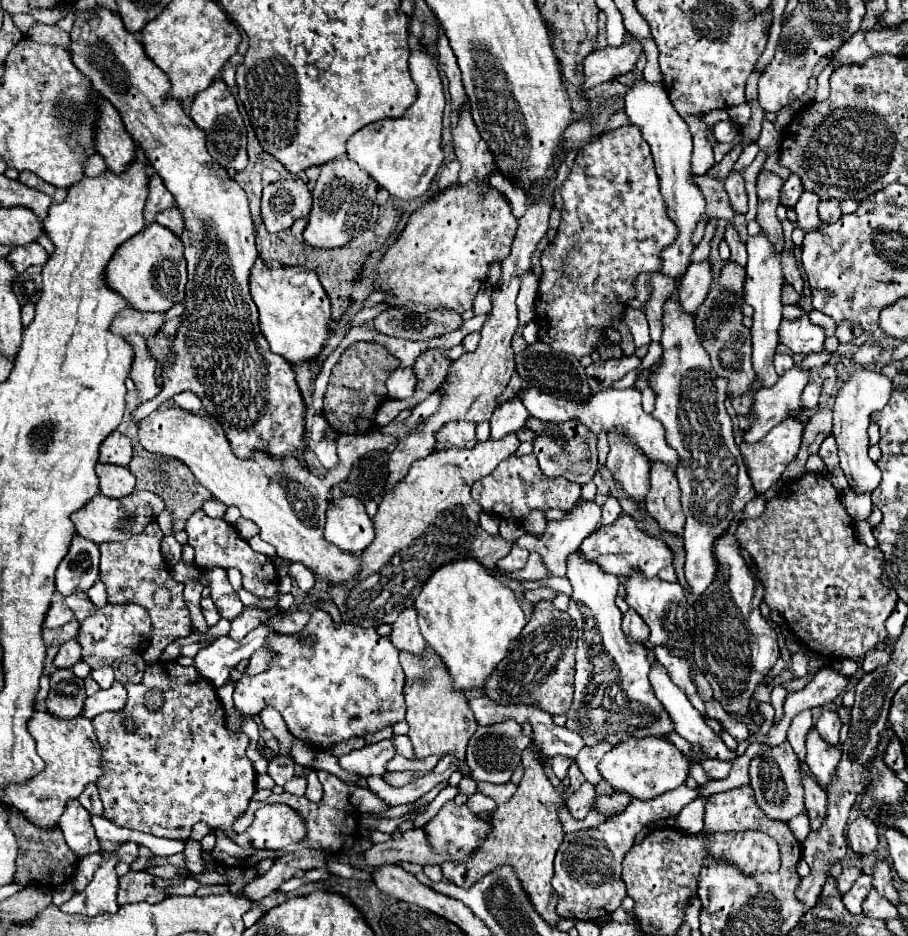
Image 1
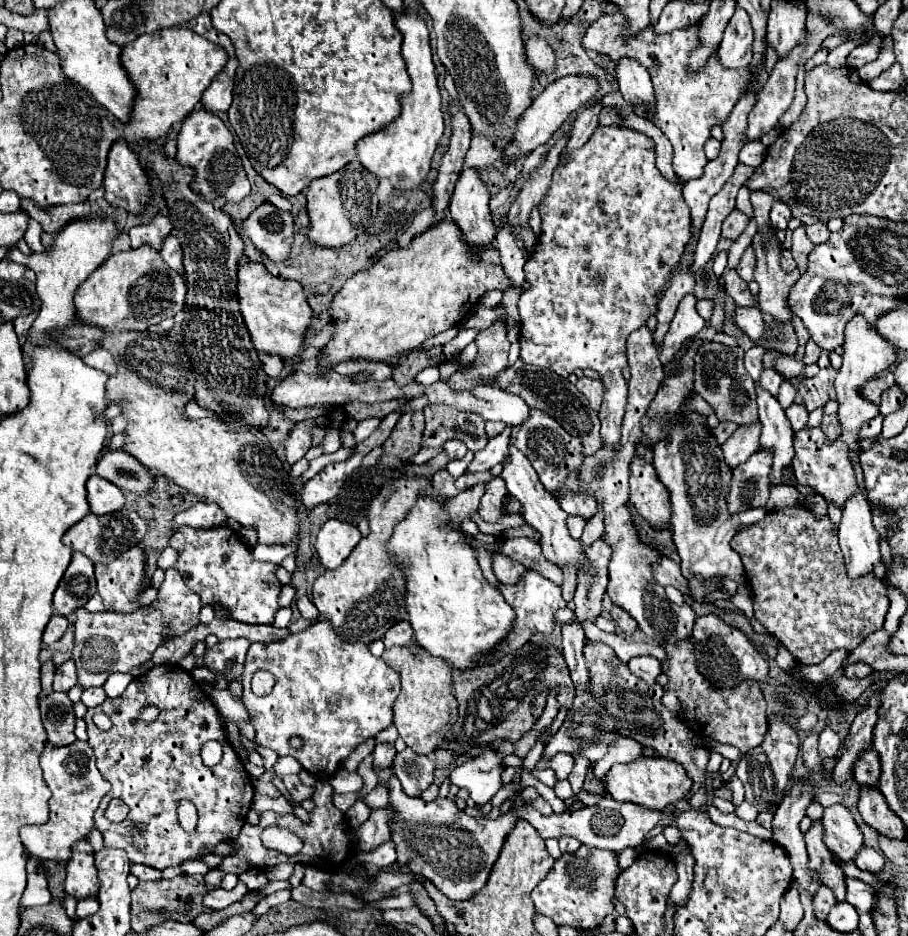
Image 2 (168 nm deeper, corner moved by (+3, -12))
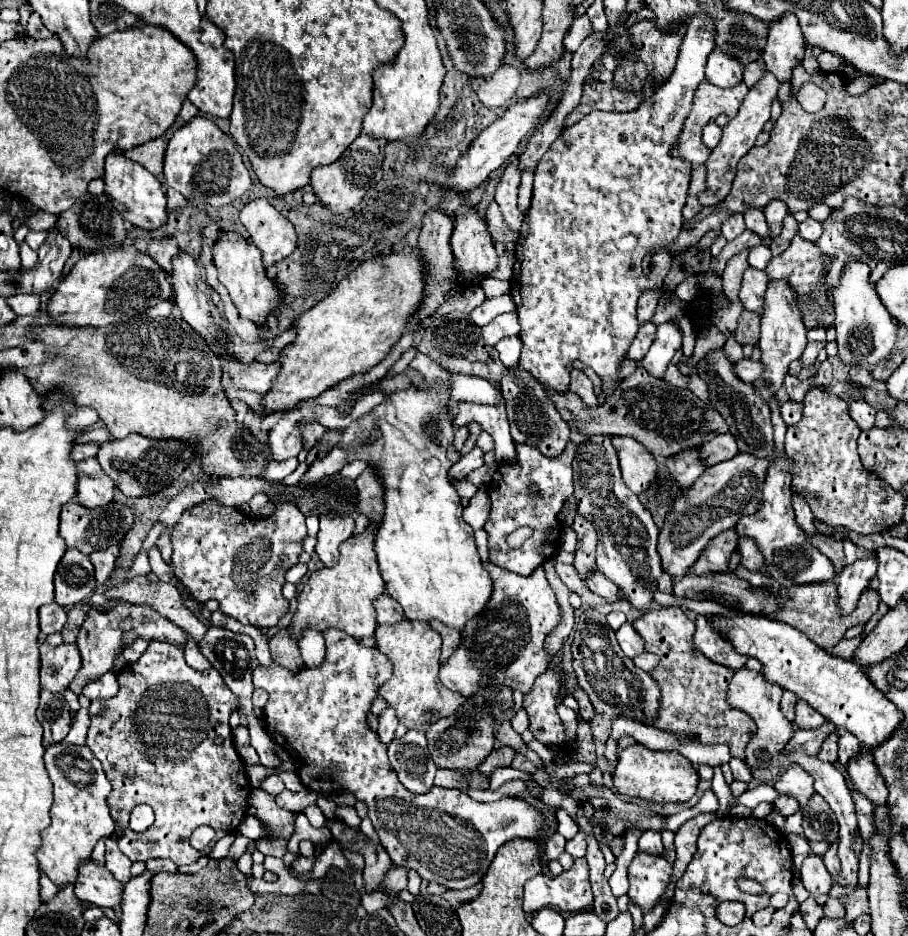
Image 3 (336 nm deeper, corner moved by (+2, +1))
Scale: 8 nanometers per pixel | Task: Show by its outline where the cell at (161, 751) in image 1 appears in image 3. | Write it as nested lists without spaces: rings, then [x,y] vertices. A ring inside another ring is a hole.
[[[150,642],[148,650],[134,664],[126,664],[120,670],[118,684],[118,694],[104,704],[108,708],[106,714],[100,714],[100,702],[90,702],[90,730],[86,740],[94,756],[98,756],[102,762],[108,780],[112,782],[108,806],[112,818],[122,830],[122,836],[116,842],[132,862],[162,858],[170,859],[178,866],[192,864],[200,856],[208,856],[222,836],[234,832],[248,812],[248,796],[252,786],[246,776],[246,766],[232,742],[232,730],[228,724],[232,710],[238,708],[238,698],[224,684],[218,670],[196,672],[186,664],[184,650],[180,646],[164,642]],[[214,736],[224,736],[224,744],[216,746]],[[138,804],[150,804],[156,814],[154,824],[146,832],[134,832],[128,826],[128,814],[132,806]],[[202,824],[212,826],[216,836],[206,846],[206,850],[200,852],[192,848],[188,840],[196,826]]]

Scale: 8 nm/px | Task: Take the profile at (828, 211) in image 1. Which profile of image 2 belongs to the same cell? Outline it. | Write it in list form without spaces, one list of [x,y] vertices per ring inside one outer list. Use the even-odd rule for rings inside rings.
[[[817,221],[817,223],[813,223],[813,225],[807,225],[807,227],[805,227],[805,233],[807,233],[807,237],[809,237],[815,245],[825,243],[825,241],[829,239],[827,225],[825,225],[825,223],[821,223],[821,221]]]

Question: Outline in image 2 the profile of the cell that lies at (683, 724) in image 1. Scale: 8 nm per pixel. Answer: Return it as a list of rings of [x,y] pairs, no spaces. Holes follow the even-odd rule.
[[[641,655],[641,657],[633,657],[627,667],[631,669],[633,675],[637,675],[639,679],[643,679],[649,685],[655,685],[657,675],[661,675],[661,663],[655,657],[649,655]]]

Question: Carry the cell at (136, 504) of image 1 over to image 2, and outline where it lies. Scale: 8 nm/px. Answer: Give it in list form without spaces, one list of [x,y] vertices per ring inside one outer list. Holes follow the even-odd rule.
[[[119,509],[119,511],[113,511],[111,515],[101,515],[101,517],[89,513],[73,527],[67,529],[67,533],[63,535],[63,543],[73,551],[89,557],[93,563],[109,563],[121,553],[125,553],[129,547],[135,547],[145,535],[145,531],[147,531],[147,525],[143,523],[143,519],[129,509]]]

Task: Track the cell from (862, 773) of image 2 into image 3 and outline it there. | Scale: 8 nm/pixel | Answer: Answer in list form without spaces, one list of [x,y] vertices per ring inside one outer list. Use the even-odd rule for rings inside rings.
[[[842,732],[840,736],[840,746],[838,746],[838,754],[840,754],[840,764],[846,766],[854,756],[858,756],[858,752],[864,752],[864,744],[858,742],[858,738],[854,738],[854,734],[850,732]]]

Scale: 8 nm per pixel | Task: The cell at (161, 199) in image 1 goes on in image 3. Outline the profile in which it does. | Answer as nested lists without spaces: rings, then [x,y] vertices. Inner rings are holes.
[[[166,236],[166,238],[160,238],[160,240],[152,240],[152,238],[136,238],[134,240],[134,248],[138,250],[144,250],[144,252],[150,252],[150,256],[154,256],[154,260],[158,264],[162,264],[162,268],[166,272],[172,274],[172,268],[170,268],[170,260],[172,256],[178,252],[178,244],[172,236]]]

